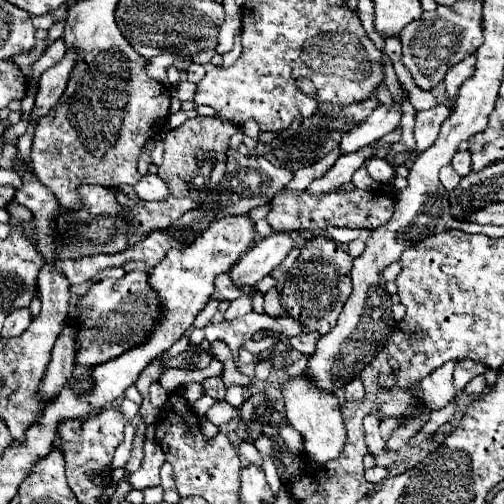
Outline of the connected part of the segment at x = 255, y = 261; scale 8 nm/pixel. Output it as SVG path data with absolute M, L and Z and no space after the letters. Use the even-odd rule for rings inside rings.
M274 231L260 243L254 243L244 257L230 269L230 277L236 285L254 285L262 277L270 275L294 249L290 233Z

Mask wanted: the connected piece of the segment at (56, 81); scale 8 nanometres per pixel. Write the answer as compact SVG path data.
M66 51L62 61L58 61L54 67L46 69L44 75L40 77L38 83L38 93L36 93L36 103L32 109L32 117L38 119L40 115L48 115L48 111L60 101L64 87L68 85L72 67L76 63L76 51Z

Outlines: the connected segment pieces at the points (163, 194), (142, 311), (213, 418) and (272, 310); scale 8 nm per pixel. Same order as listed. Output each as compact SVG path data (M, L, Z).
M144 175L136 183L136 193L144 201L164 201L170 195L168 185L158 175Z
M130 271L122 279L104 279L90 287L90 291L78 299L72 315L86 315L80 331L76 331L76 365L100 365L116 355L122 355L130 347L138 345L150 331L158 315L158 297L148 285L144 271Z
M216 401L216 403L206 411L204 417L198 417L198 415L196 415L196 419L198 419L198 421L204 419L204 421L210 421L210 423L214 423L214 425L222 425L222 423L234 419L234 407L228 405L226 401Z
M270 289L270 291L264 295L264 311L266 311L268 315L280 315L280 317L288 315L288 313L284 311L284 307L280 305L280 295L278 295L276 289Z

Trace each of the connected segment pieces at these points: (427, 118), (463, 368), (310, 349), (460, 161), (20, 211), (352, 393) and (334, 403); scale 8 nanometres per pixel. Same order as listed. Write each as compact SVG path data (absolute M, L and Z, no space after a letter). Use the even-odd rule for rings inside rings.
M444 103L436 105L434 109L428 111L418 111L416 113L416 127L414 127L414 139L418 145L418 151L428 149L438 135L438 129L442 125L442 121L450 115L450 107L446 107Z
M458 361L456 369L454 369L454 381L452 381L456 393L464 393L470 379L480 373L486 373L486 365L478 363L478 361Z
M316 331L304 333L296 337L289 337L290 344L306 355L312 355L316 350L316 342L319 340L319 333Z
M458 151L454 157L452 157L452 167L456 169L456 173L460 177L468 175L472 171L472 153L470 151Z
M10 203L6 209L10 211L10 215L12 215L12 221L14 221L14 223L18 223L18 221L28 221L28 219L32 217L32 213L30 213L26 207L18 205L18 203Z
M352 379L344 387L344 391L346 391L346 399L348 401L360 401L360 399L364 399L364 385L362 385L360 379Z
M302 375L294 377L292 383L284 383L282 389L284 389L288 423L302 435L308 461L316 463L316 465L324 465L324 463L336 459L346 441L346 429L344 429L338 399L334 395L314 389Z

